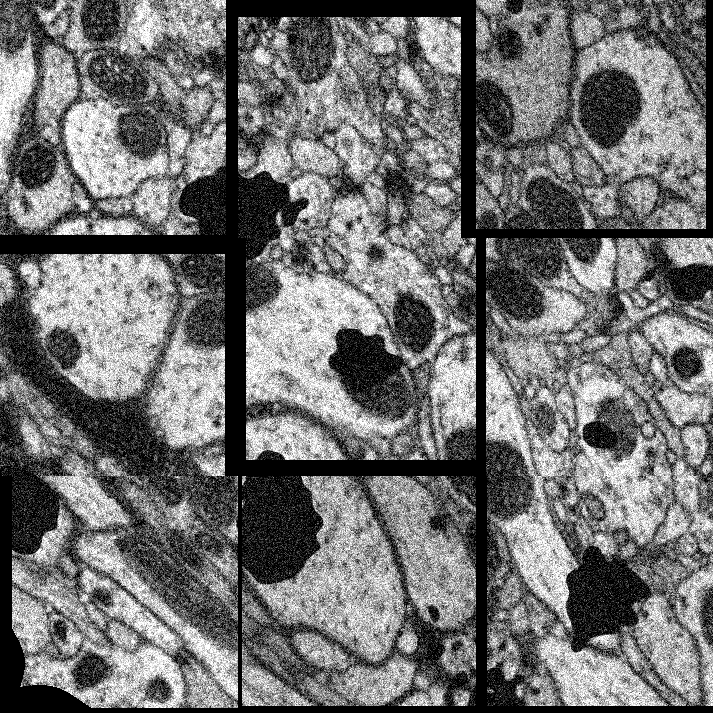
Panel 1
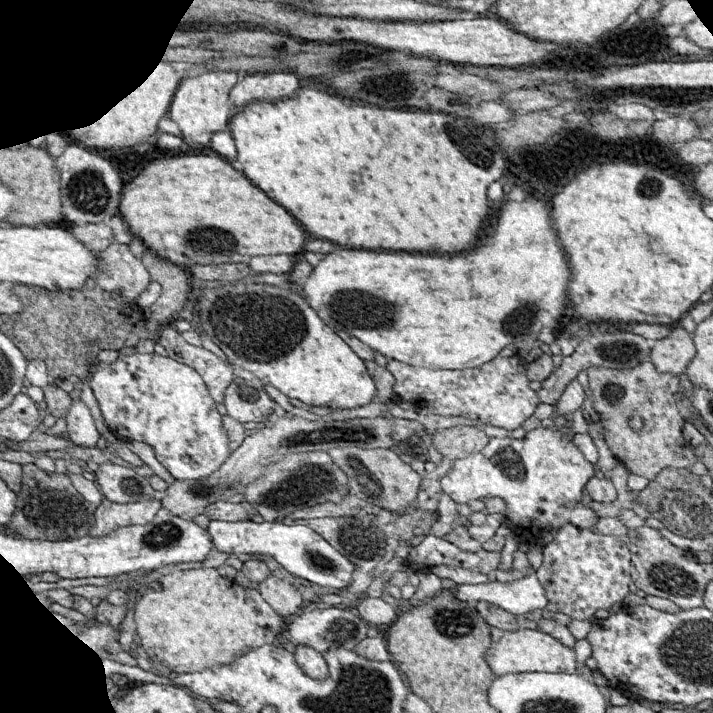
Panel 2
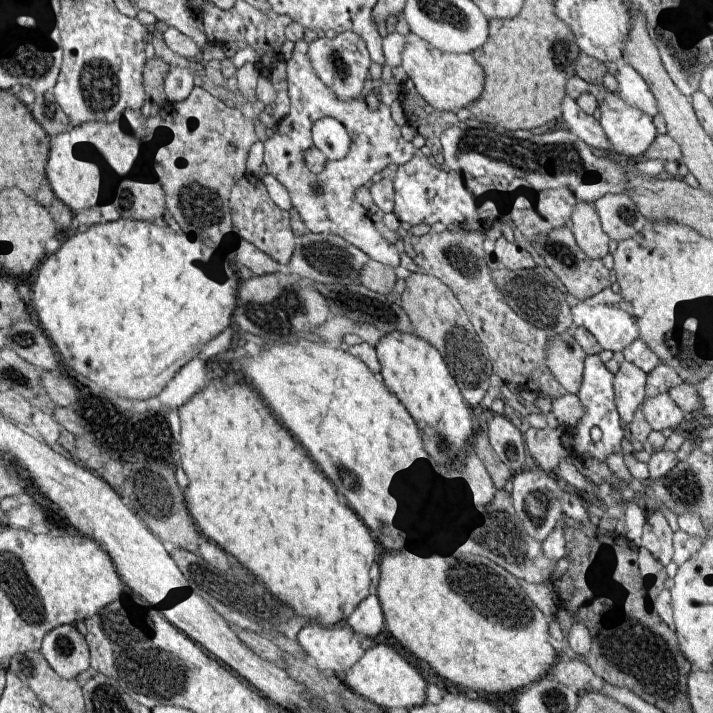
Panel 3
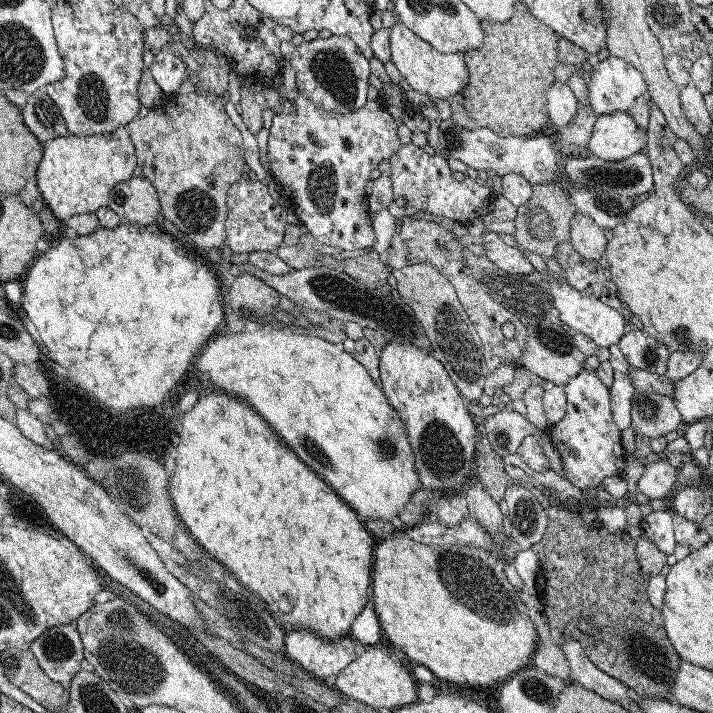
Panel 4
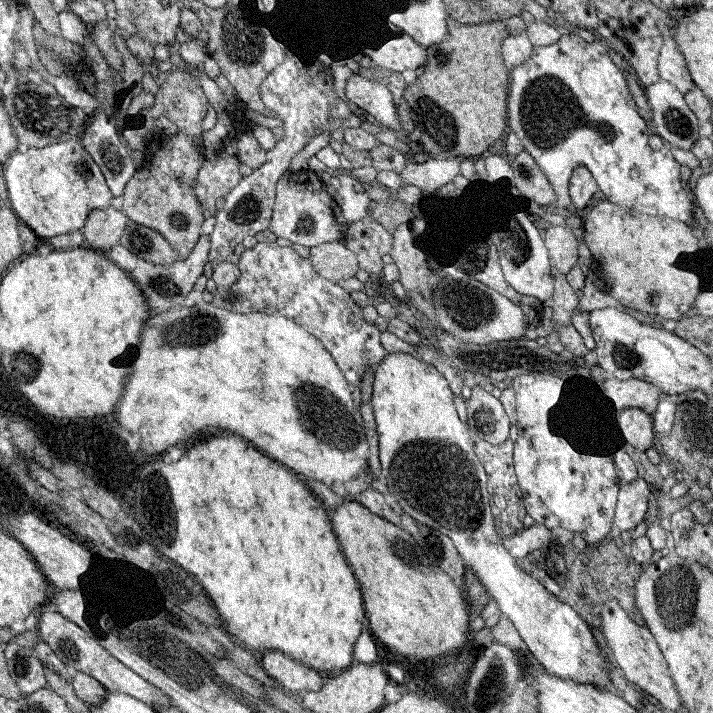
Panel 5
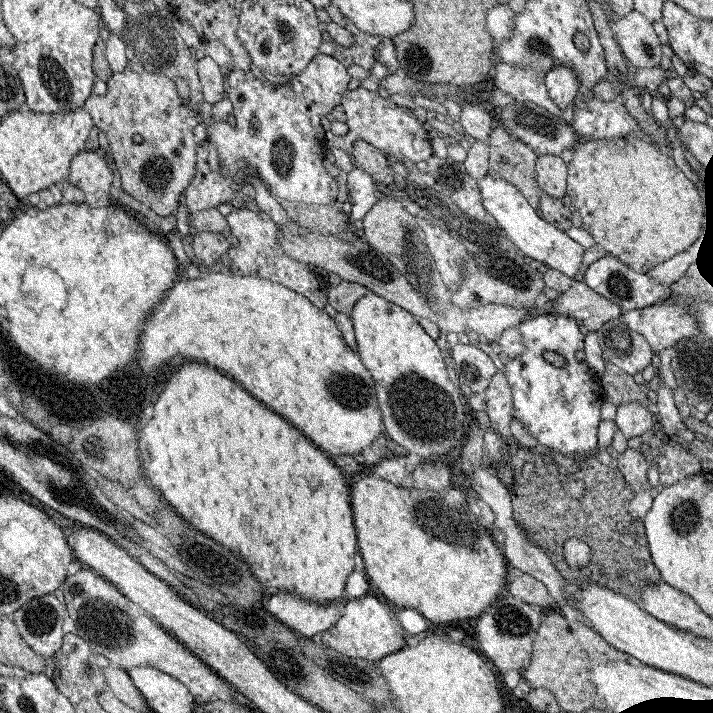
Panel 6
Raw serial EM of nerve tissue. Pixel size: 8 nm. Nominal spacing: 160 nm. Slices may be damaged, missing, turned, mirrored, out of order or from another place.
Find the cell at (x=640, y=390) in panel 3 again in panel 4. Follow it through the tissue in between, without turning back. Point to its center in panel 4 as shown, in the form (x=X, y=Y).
(x=623, y=391)

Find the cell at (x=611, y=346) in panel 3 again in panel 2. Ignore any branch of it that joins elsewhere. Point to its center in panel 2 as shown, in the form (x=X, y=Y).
(x=296, y=549)

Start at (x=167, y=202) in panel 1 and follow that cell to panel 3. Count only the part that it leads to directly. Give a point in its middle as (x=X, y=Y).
(x=141, y=198)

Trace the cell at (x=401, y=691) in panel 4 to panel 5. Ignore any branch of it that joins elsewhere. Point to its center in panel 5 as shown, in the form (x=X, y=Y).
(x=359, y=693)

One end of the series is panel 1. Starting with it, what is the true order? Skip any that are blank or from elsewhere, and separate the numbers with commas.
1, 5, 2, 6, 4, 3

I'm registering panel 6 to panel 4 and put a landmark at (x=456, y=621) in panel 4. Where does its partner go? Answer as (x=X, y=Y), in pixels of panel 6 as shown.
(x=447, y=565)

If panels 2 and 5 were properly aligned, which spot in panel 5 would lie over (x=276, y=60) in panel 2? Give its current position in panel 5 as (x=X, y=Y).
(x=275, y=682)

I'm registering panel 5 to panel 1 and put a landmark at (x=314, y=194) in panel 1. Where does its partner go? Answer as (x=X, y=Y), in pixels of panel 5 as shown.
(x=254, y=197)

